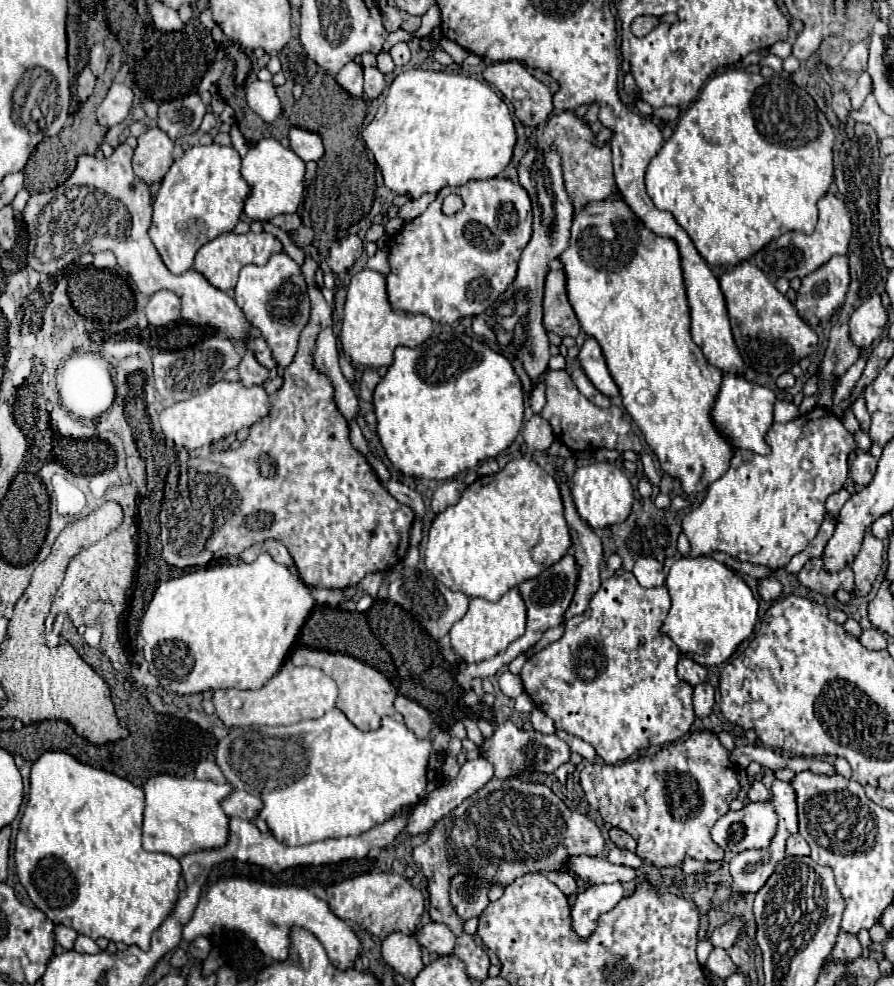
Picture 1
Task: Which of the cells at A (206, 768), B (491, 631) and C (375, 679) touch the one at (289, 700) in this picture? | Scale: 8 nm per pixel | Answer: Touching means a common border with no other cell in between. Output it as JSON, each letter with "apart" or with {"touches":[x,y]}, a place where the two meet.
{"A":"apart","B":"apart","C":{"touches":[321,671]}}

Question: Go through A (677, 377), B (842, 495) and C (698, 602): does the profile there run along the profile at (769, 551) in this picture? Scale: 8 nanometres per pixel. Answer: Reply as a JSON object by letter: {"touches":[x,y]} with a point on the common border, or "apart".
{"A":{"touches":[725,470]},"B":{"touches":[827,498]},"C":{"touches":[697,555]}}

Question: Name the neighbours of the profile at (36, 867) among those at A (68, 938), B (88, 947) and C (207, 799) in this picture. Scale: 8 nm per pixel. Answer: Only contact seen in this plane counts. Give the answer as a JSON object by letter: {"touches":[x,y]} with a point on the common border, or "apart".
{"A":{"touches":[68,927]},"B":{"touches":[88,936]},"C":{"touches":[141,832]}}

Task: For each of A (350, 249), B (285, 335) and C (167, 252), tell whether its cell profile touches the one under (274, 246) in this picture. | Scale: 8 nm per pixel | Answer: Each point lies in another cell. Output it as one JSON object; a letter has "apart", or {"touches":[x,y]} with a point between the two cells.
{"A":"apart","B":{"touches":[253,263]},"C":{"touches":[206,243]}}

